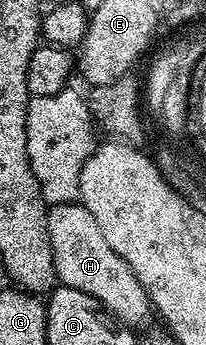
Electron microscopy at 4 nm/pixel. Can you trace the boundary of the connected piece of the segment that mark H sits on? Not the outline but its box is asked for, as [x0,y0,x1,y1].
[46,202,152,327]

